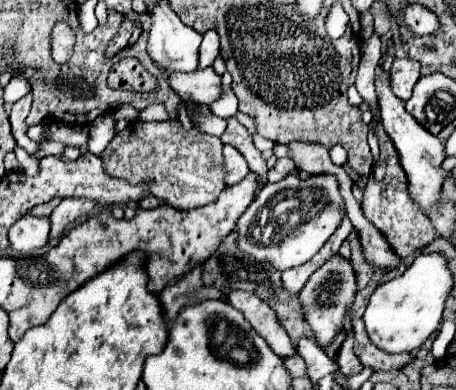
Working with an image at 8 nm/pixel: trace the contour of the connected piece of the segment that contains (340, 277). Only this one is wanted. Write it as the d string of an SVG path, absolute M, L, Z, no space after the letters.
M340 254L332 256L332 260L326 260L310 278L308 284L300 290L300 304L304 310L304 318L310 324L316 344L322 348L328 348L338 336L338 332L344 330L344 318L352 312L354 296L356 296L356 272L352 268L350 258L342 258Z

